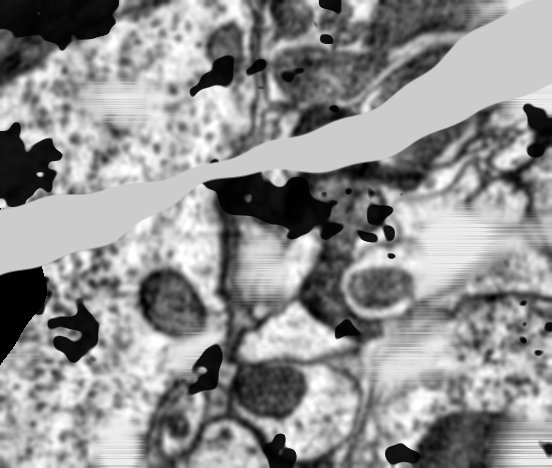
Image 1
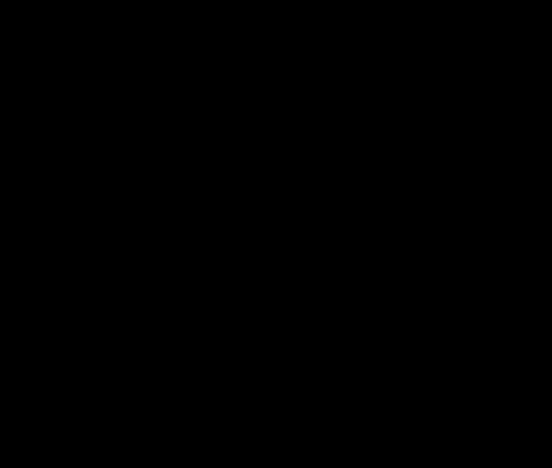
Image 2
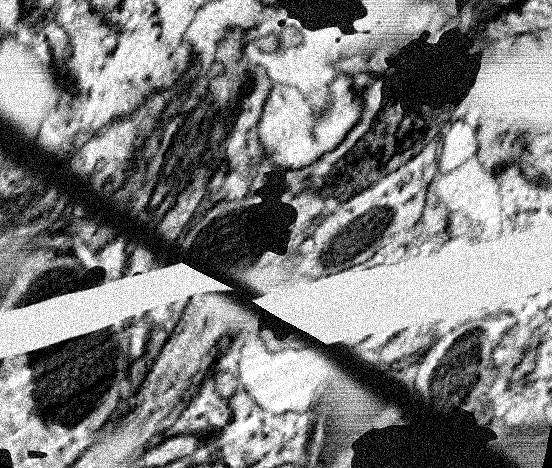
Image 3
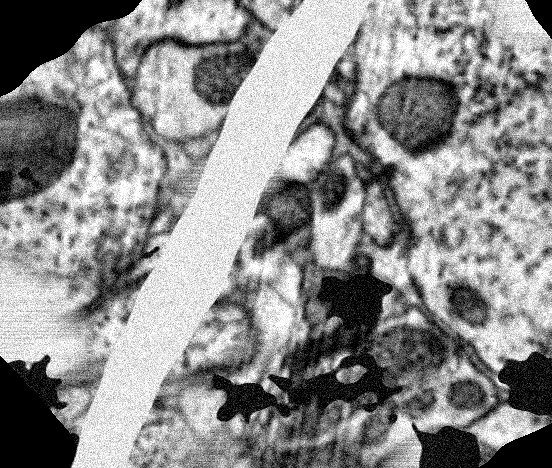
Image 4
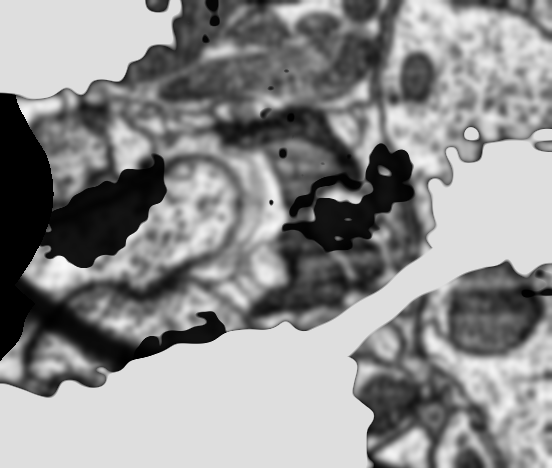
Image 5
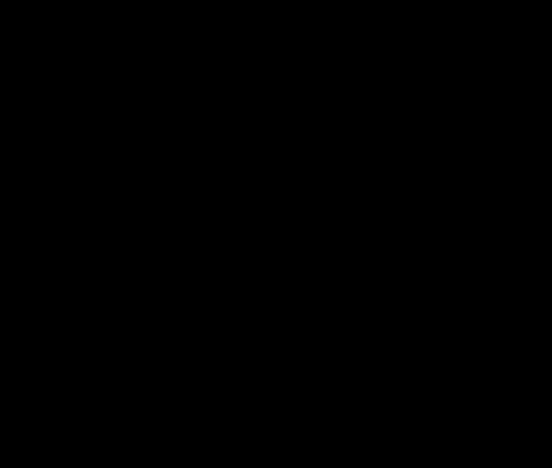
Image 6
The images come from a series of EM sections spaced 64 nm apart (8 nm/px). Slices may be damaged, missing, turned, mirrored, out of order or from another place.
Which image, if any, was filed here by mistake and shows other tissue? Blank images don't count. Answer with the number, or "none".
3

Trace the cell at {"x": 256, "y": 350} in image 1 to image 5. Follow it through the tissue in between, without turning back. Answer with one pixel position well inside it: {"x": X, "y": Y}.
{"x": 382, "y": 341}

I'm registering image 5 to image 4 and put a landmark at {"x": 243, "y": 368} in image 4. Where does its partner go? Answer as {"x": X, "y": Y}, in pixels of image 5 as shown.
{"x": 191, "y": 167}

